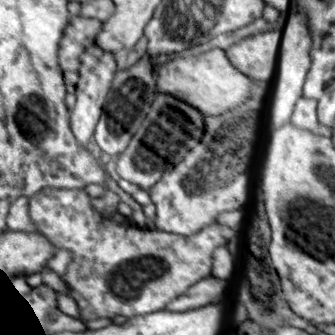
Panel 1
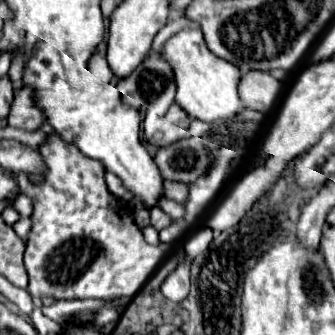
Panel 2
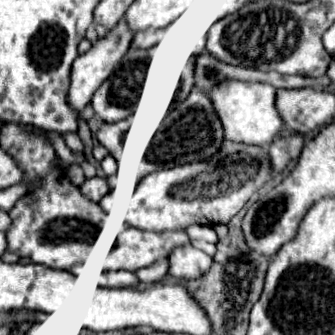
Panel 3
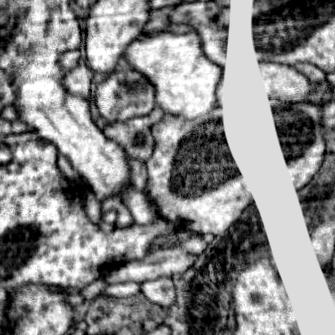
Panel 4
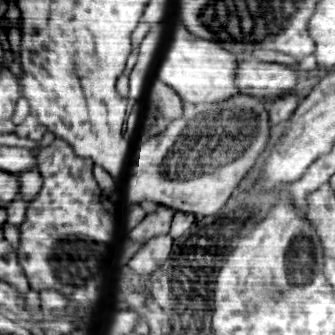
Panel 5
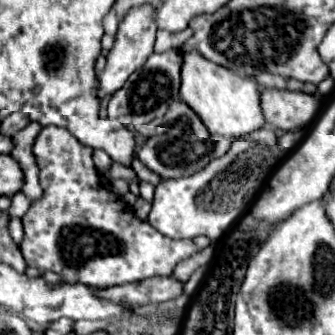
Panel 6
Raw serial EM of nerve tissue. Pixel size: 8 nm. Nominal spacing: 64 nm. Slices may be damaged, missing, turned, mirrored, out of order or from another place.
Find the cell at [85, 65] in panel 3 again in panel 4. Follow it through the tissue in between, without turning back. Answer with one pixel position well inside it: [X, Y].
[114, 20]

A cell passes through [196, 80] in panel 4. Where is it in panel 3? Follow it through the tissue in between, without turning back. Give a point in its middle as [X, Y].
[248, 113]

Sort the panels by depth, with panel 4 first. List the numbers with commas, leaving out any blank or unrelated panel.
4, 2, 5, 6, 1, 3

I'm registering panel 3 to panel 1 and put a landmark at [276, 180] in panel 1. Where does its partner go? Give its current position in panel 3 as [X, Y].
[294, 252]

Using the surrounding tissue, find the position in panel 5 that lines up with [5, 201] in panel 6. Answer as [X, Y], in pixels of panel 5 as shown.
[3, 215]

